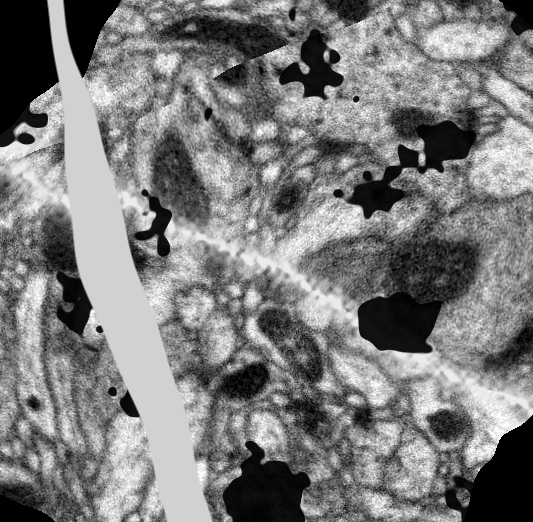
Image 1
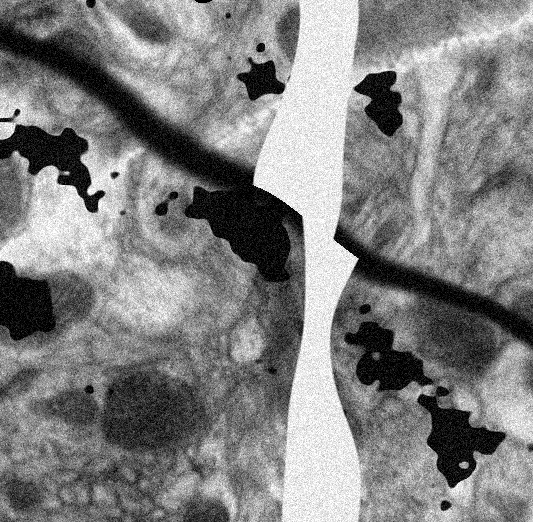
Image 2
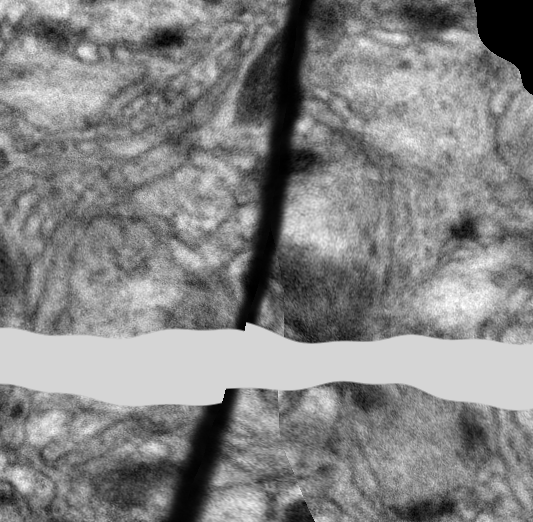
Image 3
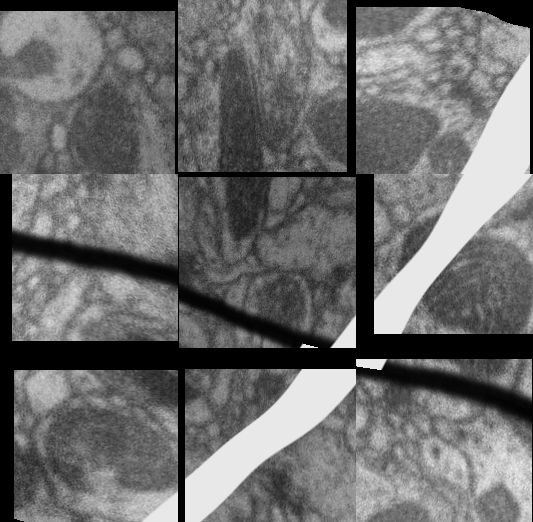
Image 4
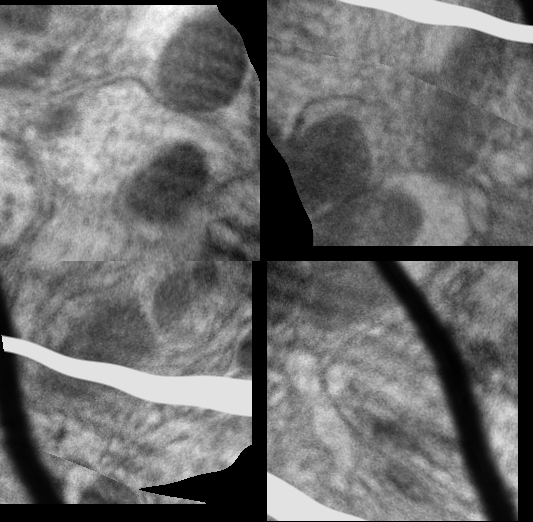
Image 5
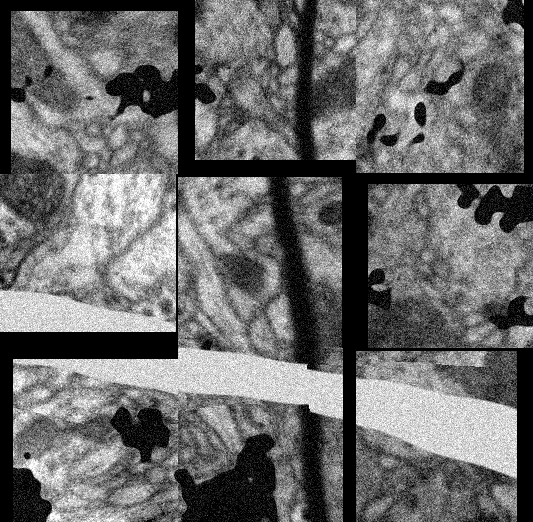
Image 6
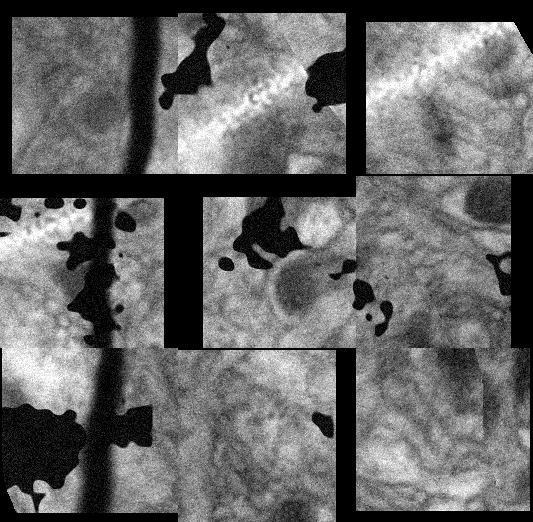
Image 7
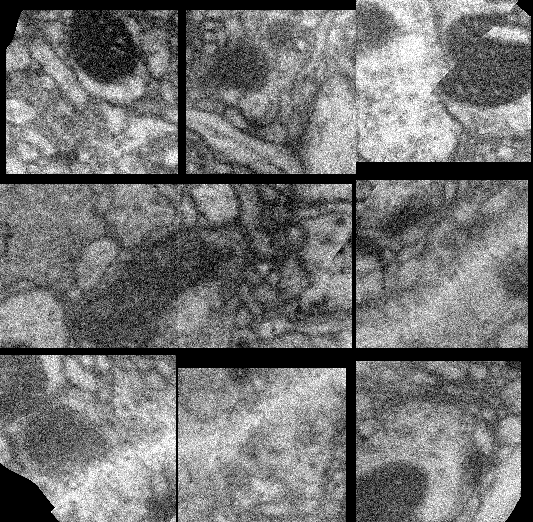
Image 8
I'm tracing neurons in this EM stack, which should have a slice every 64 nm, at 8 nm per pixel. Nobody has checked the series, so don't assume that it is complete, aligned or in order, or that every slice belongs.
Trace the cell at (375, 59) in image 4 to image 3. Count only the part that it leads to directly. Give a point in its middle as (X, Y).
(223, 514)

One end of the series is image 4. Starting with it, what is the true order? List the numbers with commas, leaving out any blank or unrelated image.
4, 2, 5, 8, 6, 7, 3, 1

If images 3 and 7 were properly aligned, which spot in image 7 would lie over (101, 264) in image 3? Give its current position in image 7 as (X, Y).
(272, 431)

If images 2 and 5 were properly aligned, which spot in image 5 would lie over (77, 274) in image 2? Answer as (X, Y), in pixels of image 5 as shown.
(117, 185)

